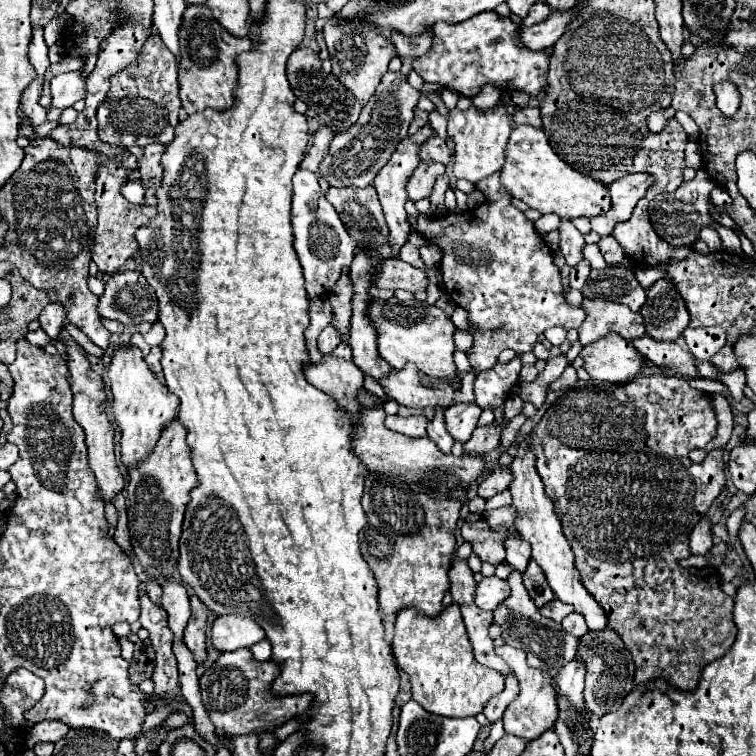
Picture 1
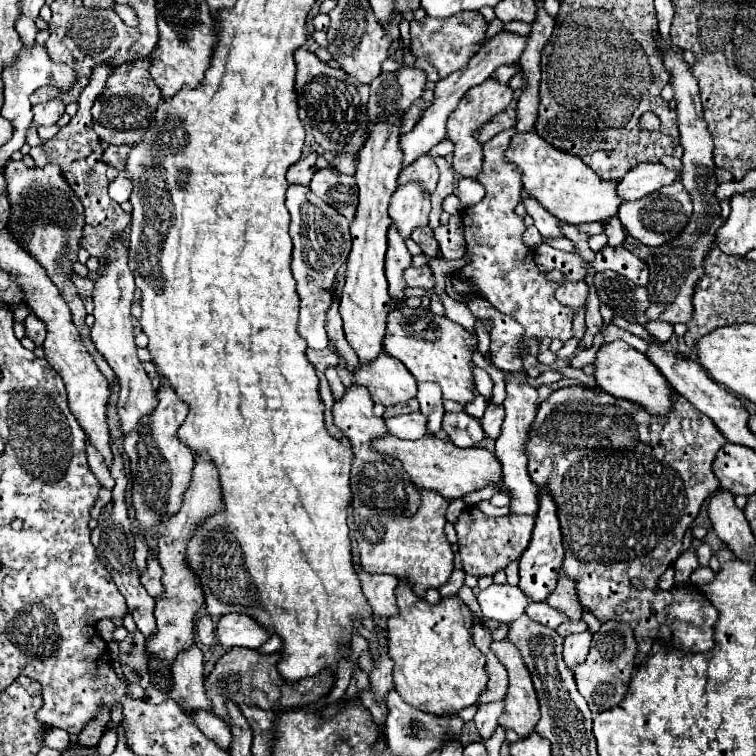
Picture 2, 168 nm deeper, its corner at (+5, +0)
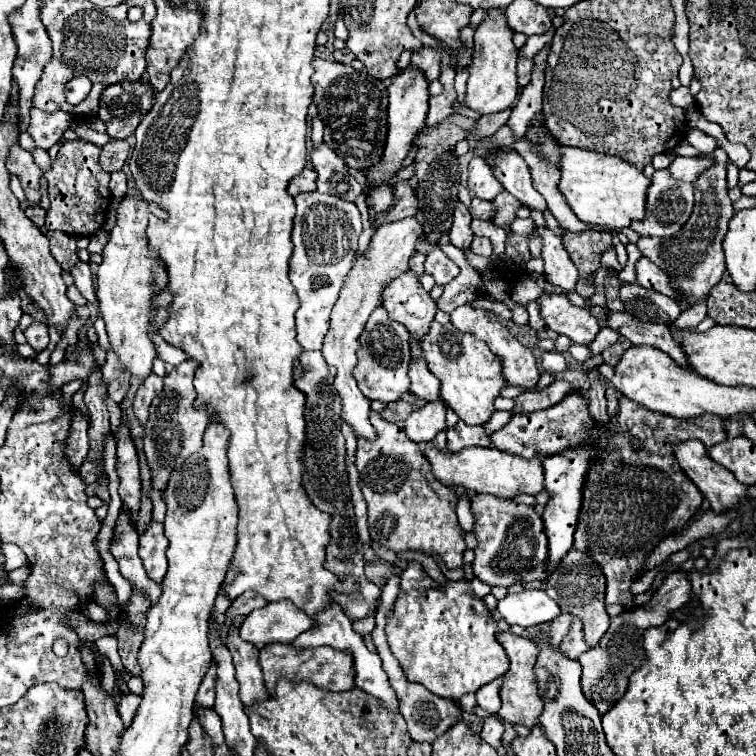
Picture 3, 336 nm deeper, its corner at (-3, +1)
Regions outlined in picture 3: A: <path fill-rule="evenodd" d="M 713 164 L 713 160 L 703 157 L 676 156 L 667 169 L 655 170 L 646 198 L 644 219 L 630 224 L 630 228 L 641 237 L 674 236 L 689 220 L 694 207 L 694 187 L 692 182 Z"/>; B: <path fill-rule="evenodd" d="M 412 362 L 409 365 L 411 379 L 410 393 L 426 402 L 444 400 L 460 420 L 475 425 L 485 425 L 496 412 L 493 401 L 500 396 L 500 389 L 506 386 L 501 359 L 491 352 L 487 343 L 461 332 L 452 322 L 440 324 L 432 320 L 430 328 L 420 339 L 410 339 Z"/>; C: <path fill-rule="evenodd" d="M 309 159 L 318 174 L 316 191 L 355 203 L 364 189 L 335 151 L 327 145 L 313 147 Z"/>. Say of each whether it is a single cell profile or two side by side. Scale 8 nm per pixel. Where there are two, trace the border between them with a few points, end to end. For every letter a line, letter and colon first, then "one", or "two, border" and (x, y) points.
A: two, border (665, 169), (674, 178), (691, 183)
B: two, border (413, 360), (418, 358), (423, 360), (426, 367), (439, 381), (439, 392), (442, 398)
C: one

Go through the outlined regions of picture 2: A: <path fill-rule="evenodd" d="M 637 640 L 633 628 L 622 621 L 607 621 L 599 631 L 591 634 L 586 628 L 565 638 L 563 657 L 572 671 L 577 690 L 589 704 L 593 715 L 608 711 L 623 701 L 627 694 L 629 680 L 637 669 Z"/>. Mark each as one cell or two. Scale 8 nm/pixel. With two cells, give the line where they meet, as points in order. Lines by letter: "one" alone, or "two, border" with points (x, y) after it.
A: two, border (592, 634), (589, 650), (584, 660), (572, 669)

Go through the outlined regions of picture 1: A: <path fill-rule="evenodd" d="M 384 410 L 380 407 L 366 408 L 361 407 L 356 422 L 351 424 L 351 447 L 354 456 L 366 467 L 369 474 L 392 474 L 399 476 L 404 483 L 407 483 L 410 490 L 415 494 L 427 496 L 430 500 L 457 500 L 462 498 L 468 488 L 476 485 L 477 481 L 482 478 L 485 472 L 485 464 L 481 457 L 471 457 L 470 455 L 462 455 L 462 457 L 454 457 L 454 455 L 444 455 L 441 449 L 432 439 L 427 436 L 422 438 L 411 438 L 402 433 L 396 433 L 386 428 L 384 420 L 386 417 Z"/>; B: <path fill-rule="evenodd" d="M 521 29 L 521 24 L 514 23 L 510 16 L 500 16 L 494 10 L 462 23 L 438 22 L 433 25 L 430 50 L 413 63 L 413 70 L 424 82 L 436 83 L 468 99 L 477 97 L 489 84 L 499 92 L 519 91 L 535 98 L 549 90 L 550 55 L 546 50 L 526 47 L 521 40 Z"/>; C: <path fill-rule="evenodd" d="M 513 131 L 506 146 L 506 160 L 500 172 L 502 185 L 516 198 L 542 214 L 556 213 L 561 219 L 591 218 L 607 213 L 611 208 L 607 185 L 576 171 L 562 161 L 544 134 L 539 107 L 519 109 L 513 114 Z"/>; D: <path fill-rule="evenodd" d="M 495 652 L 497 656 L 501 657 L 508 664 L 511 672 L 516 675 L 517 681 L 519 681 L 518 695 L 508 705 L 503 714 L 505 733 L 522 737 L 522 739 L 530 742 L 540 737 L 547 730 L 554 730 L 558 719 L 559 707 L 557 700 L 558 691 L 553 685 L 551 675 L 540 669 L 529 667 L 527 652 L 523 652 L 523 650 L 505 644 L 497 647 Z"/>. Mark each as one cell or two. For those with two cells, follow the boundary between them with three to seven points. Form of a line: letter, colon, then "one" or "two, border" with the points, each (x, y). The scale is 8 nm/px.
A: one
B: one
C: two, border (514, 125), (525, 123), (542, 128)
D: one

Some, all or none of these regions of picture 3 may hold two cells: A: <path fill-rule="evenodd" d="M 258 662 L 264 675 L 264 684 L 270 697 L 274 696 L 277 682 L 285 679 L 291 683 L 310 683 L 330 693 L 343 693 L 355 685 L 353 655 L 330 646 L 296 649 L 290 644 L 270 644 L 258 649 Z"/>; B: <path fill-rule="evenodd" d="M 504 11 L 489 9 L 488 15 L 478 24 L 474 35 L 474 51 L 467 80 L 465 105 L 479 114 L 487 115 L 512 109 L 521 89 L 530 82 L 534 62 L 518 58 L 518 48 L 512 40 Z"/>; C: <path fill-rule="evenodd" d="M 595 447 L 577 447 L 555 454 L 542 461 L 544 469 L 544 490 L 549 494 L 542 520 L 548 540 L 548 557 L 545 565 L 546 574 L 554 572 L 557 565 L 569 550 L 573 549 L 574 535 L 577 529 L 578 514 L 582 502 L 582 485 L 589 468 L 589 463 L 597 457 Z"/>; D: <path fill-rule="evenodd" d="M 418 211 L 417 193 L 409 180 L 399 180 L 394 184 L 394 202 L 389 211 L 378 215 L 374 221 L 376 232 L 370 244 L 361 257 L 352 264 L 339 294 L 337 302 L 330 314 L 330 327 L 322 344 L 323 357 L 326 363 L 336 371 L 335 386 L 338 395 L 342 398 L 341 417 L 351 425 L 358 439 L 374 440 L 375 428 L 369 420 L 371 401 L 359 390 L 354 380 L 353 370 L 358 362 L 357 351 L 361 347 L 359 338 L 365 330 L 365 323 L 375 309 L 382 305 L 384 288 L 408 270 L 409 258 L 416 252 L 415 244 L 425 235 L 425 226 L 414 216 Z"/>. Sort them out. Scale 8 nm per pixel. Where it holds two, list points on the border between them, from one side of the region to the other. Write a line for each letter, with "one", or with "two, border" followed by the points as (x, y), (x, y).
A: one
B: two, border (518, 58), (515, 65), (515, 74), (520, 89)
C: one
D: two, border (413, 216), (409, 215), (401, 219), (388, 221), (375, 229)

